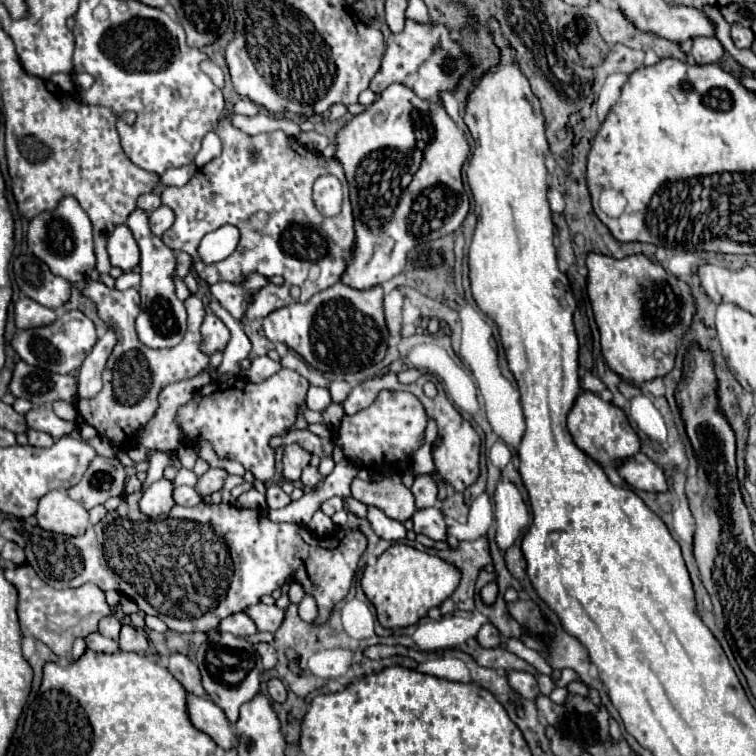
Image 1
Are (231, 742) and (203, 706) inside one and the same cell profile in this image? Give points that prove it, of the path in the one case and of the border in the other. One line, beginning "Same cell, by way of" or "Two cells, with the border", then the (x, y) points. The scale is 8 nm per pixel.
Same cell, by way of (224, 728)

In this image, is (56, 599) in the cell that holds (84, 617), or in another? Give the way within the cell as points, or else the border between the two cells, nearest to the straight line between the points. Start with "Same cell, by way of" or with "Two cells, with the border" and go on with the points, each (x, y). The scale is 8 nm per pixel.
Same cell, by way of (73, 603)

